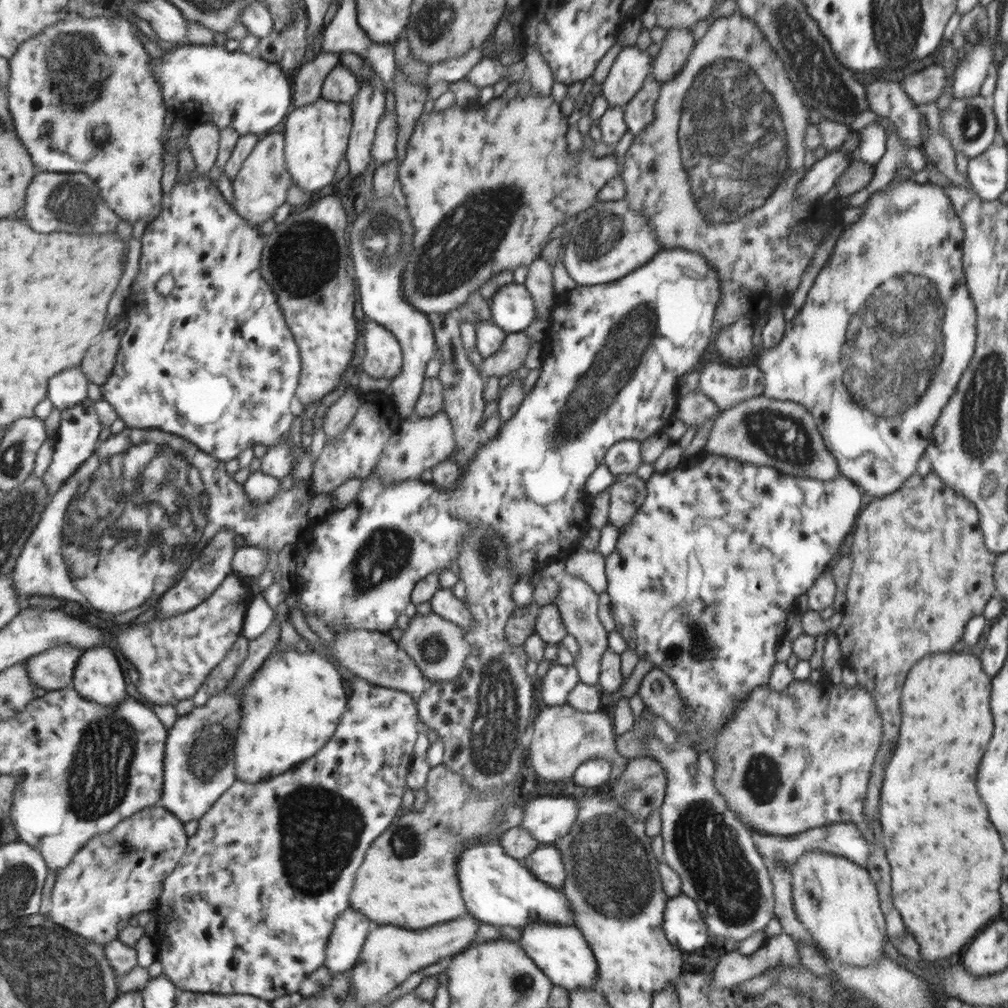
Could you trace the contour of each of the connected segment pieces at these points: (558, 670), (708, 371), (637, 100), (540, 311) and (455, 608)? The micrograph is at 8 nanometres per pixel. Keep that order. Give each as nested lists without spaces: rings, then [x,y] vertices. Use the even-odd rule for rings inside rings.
[[[552,662],[540,680],[541,698],[549,706],[565,703],[567,693],[580,682],[577,669],[573,665],[560,666],[556,662]]]
[[[707,362],[699,370],[694,392],[714,402],[720,410],[735,406],[743,400],[764,395],[763,373],[750,363],[747,366],[728,366],[722,362]]]
[[[649,73],[641,88],[627,101],[623,108],[624,124],[628,132],[637,135],[654,118],[655,101],[659,97],[659,82]]]
[[[535,260],[527,266],[527,276],[522,284],[527,288],[527,292],[533,298],[533,310],[535,310],[535,318],[541,320],[549,320],[550,309],[552,308],[552,292],[551,284],[551,266],[547,260]]]
[[[437,588],[429,600],[431,612],[452,621],[461,630],[470,630],[470,615],[463,602],[452,596],[452,589]]]

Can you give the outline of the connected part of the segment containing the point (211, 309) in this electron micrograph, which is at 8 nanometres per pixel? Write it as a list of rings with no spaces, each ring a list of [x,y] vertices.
[[[194,171],[192,175],[193,178],[187,185],[177,182],[173,190],[164,196],[163,212],[156,220],[148,224],[142,235],[139,272],[133,280],[133,290],[137,292],[131,292],[133,302],[130,307],[133,308],[127,308],[127,312],[122,311],[119,316],[127,320],[130,325],[125,331],[115,370],[106,384],[100,388],[102,398],[114,407],[117,417],[124,421],[126,427],[157,428],[171,432],[171,434],[179,434],[224,463],[237,459],[241,452],[249,450],[255,444],[263,444],[271,448],[271,446],[287,442],[291,446],[292,453],[297,457],[297,464],[294,467],[297,471],[291,476],[291,483],[305,486],[314,475],[311,450],[304,448],[303,451],[295,453],[295,444],[291,440],[291,424],[295,420],[298,408],[296,393],[301,382],[301,347],[297,344],[296,337],[293,336],[292,329],[287,324],[279,296],[273,292],[273,286],[261,274],[261,263],[263,263],[261,260],[264,256],[266,236],[261,234],[257,226],[250,225],[245,217],[239,215],[235,208],[227,203],[218,188],[213,186],[211,178]]]

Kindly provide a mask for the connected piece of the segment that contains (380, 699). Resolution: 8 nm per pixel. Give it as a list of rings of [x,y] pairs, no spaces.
[[[293,542],[287,544],[279,554],[274,556],[273,564],[275,567],[272,569],[272,577],[273,583],[277,582],[277,584],[281,584],[283,586],[283,590],[285,590],[285,594],[287,594],[287,598],[285,598],[285,604],[288,609],[288,621],[290,621],[291,626],[294,628],[296,633],[305,638],[309,644],[313,645],[312,647],[323,657],[327,662],[331,662],[341,677],[350,681],[351,683],[351,696],[349,696],[348,708],[345,711],[344,718],[342,722],[339,724],[337,731],[333,734],[333,738],[329,739],[329,742],[325,744],[325,746],[311,759],[307,759],[304,763],[298,765],[295,769],[292,769],[289,772],[285,772],[285,774],[281,774],[279,776],[275,776],[273,779],[267,780],[267,782],[259,782],[259,784],[251,784],[251,782],[243,782],[243,780],[236,779],[231,788],[228,788],[219,800],[213,804],[211,809],[207,811],[198,822],[198,827],[193,834],[193,836],[189,837],[188,840],[188,850],[185,851],[183,859],[181,859],[180,864],[177,866],[176,871],[171,873],[167,879],[165,879],[164,884],[164,891],[162,897],[160,898],[160,904],[157,906],[156,910],[152,911],[152,914],[155,916],[154,920],[157,922],[157,931],[155,934],[151,936],[151,940],[153,941],[154,945],[156,946],[157,950],[159,951],[159,960],[163,964],[164,975],[172,980],[177,988],[180,991],[193,991],[193,992],[200,992],[200,993],[217,993],[220,995],[253,995],[257,997],[261,997],[262,999],[268,1001],[274,1001],[275,999],[285,996],[291,993],[300,992],[301,990],[301,983],[311,975],[311,973],[315,972],[318,968],[321,968],[325,965],[325,959],[327,959],[327,950],[329,946],[329,941],[332,938],[332,934],[334,928],[336,926],[336,920],[340,918],[340,916],[345,912],[345,908],[347,908],[347,894],[351,890],[353,884],[353,874],[355,874],[355,870],[357,870],[357,866],[361,864],[361,860],[363,860],[363,854],[365,854],[365,850],[373,842],[375,842],[375,838],[379,838],[381,834],[389,827],[391,824],[391,820],[395,818],[395,812],[397,812],[397,808],[399,808],[399,804],[401,804],[401,796],[403,796],[403,790],[405,790],[405,774],[407,774],[407,764],[410,763],[411,760],[411,753],[413,753],[413,745],[415,744],[416,738],[418,736],[419,729],[421,724],[419,722],[418,710],[416,708],[416,701],[413,700],[409,694],[405,694],[405,692],[401,692],[399,690],[395,690],[393,688],[383,688],[381,685],[374,685],[365,682],[362,678],[355,676],[352,672],[342,667],[336,660],[331,658],[326,651],[326,646],[319,642],[318,637],[310,631],[308,626],[305,623],[305,617],[302,615],[301,611],[299,611],[297,607],[295,592],[294,592],[294,582],[295,582],[295,574],[296,574],[296,561],[293,559],[292,556],[292,547]]]

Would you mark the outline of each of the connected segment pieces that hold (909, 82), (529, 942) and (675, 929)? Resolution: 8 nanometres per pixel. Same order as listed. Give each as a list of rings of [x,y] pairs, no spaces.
[[[929,66],[912,74],[904,73],[901,81],[904,92],[919,107],[927,103],[935,103],[945,91],[951,91],[953,74],[946,77],[945,71],[937,66]]]
[[[533,921],[519,928],[521,935],[516,944],[524,949],[525,956],[529,956],[548,976],[553,984],[569,991],[573,989],[594,989],[597,983],[597,962],[592,949],[575,925],[547,923],[547,921]]]
[[[683,894],[668,897],[664,912],[665,935],[686,953],[705,946],[707,934],[701,915],[692,897]]]

